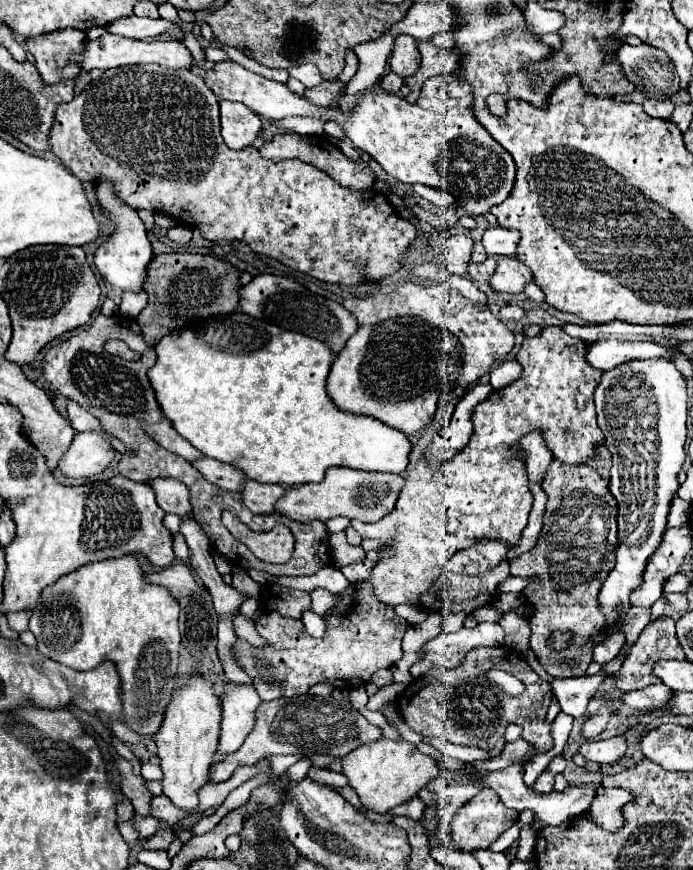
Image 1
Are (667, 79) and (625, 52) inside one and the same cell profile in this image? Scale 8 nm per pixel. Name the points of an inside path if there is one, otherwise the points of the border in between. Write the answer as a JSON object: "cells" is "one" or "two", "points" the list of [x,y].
{"cells":"one","points":[[652,75]]}

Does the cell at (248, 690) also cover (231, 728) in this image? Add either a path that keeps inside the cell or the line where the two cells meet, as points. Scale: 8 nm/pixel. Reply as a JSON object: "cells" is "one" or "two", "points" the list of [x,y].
{"cells":"one","points":[[241,709]]}

